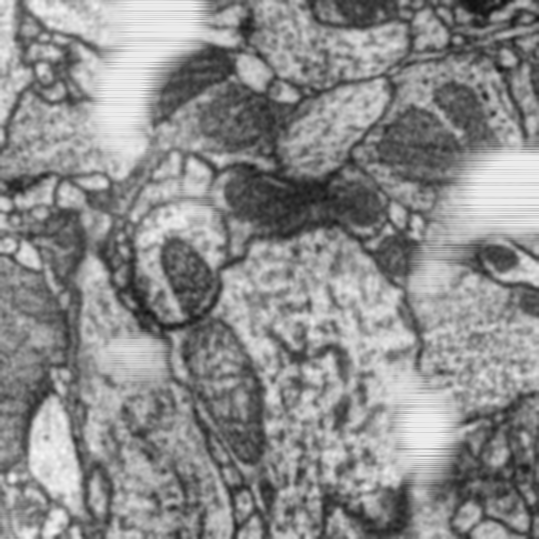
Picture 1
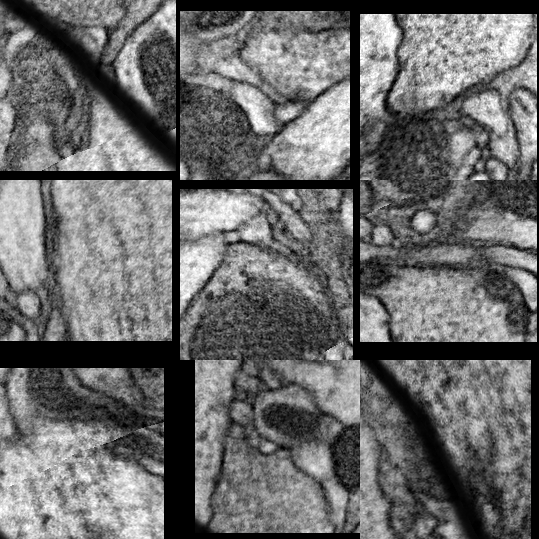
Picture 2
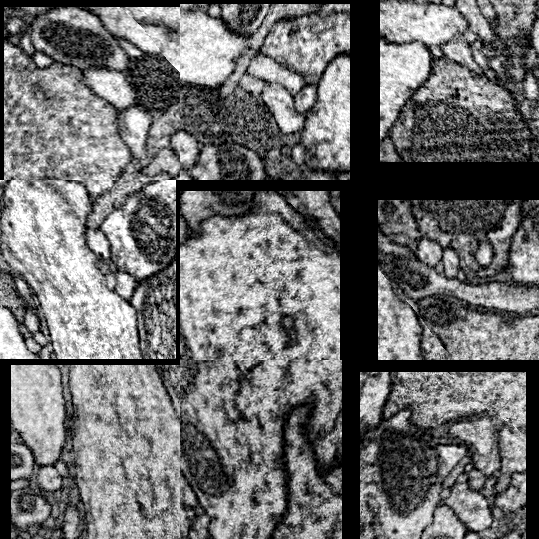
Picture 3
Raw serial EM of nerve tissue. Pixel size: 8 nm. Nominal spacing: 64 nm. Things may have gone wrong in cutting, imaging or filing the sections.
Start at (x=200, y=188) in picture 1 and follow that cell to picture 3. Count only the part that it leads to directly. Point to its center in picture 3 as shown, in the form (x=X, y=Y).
(x=180, y=148)

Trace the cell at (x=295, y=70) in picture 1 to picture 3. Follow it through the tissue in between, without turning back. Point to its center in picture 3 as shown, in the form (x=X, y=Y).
(x=310, y=44)

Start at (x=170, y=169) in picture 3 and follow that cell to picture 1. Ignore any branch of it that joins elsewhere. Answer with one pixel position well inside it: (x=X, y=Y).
(x=171, y=166)

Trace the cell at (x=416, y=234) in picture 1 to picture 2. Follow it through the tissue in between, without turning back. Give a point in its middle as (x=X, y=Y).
(x=381, y=237)

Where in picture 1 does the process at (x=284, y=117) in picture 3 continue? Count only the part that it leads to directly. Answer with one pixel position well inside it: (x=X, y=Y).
(x=253, y=72)

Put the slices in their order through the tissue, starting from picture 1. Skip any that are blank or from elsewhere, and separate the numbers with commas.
1, 2, 3

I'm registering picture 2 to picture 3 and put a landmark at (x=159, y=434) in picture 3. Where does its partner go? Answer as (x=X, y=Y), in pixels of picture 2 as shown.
(x=165, y=219)

